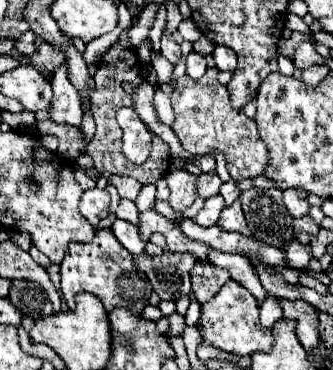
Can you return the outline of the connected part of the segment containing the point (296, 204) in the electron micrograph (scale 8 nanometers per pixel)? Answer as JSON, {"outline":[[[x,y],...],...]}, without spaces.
{"outline":[[[288,188],[288,190],[284,190],[284,204],[286,204],[288,212],[294,218],[300,218],[300,216],[308,214],[310,204],[308,204],[306,196],[308,196],[308,192],[304,192],[302,188]]]}

